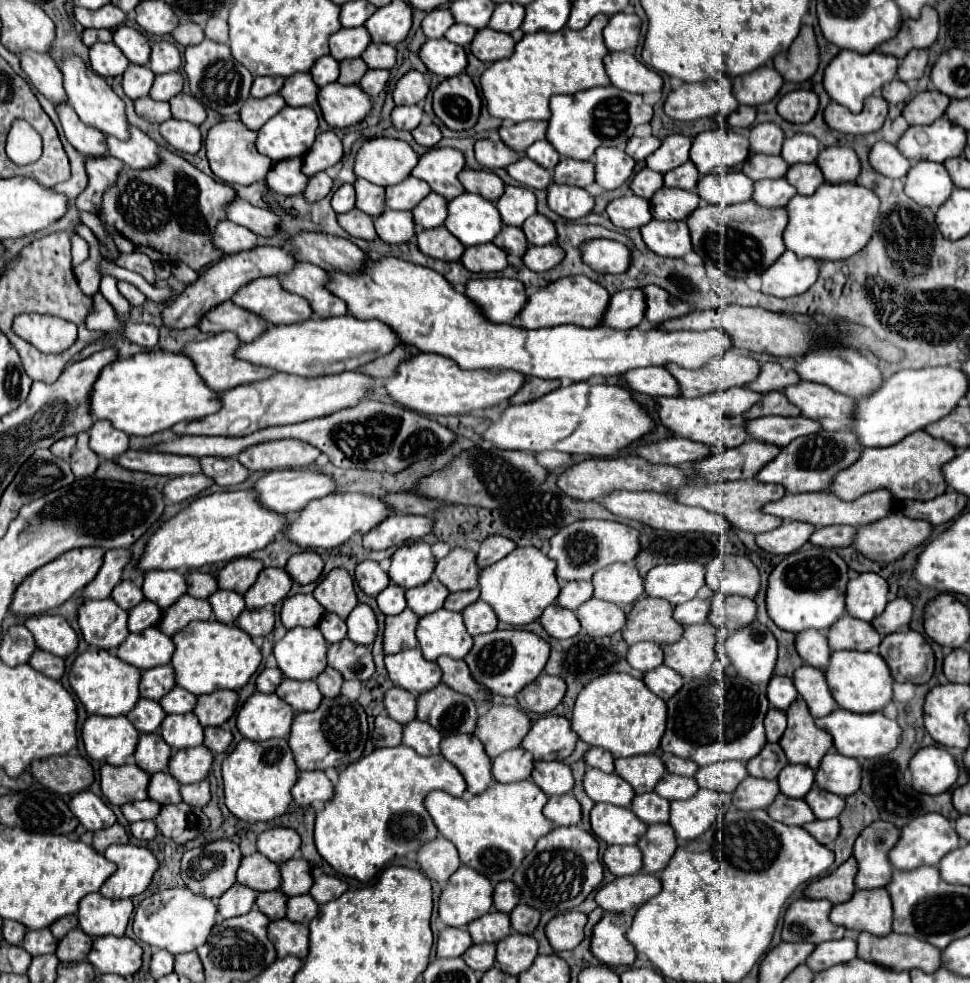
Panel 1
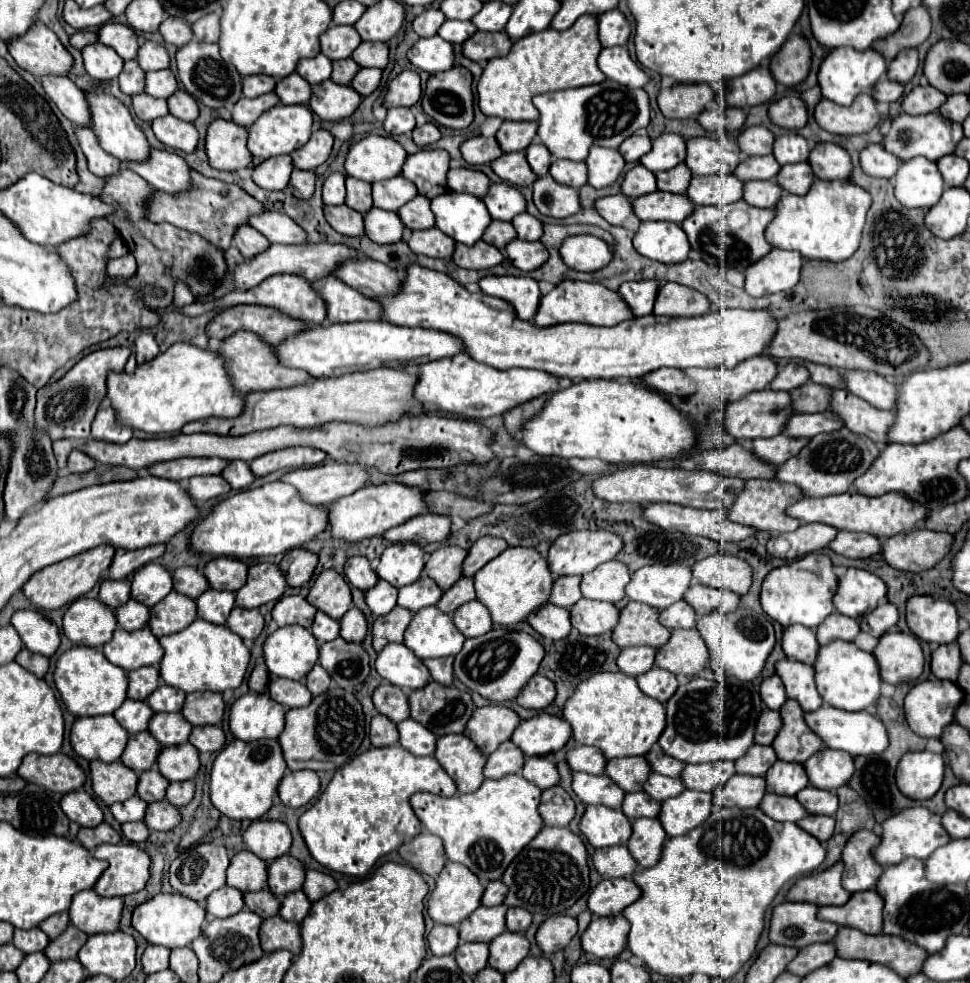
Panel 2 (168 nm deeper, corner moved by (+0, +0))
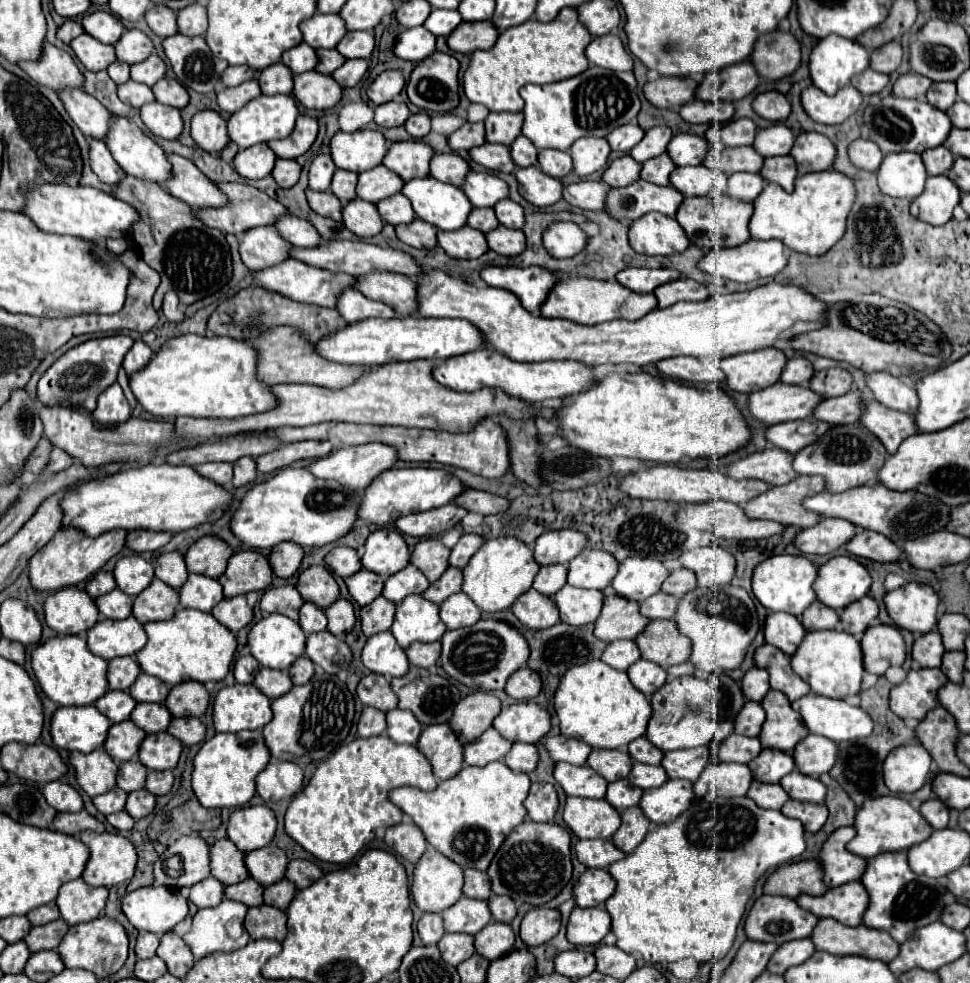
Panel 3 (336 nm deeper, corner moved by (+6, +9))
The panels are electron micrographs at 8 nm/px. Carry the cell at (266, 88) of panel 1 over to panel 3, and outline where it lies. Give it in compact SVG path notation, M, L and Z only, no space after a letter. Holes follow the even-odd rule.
M228 66L228 70L224 70L222 74L222 84L224 86L238 86L246 80L254 78L254 70L248 66Z

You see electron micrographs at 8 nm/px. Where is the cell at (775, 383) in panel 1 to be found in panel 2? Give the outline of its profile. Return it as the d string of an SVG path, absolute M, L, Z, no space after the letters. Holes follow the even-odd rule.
M788 363L786 367L782 367L778 371L774 381L770 383L770 389L774 389L774 391L792 391L792 389L804 385L808 381L808 377L810 375L808 375L808 371L802 365Z

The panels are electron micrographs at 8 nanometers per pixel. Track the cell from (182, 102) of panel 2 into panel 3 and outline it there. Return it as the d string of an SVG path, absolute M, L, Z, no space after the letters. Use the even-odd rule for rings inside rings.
M162 78L152 86L154 98L160 104L182 110L188 104L188 92L176 78Z

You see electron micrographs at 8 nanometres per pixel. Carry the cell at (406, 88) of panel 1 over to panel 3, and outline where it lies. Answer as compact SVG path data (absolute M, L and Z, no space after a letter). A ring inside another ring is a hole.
M386 70L380 76L376 76L376 80L368 86L366 94L378 106L390 102L396 94L400 94L402 88L404 88L404 76L398 70Z

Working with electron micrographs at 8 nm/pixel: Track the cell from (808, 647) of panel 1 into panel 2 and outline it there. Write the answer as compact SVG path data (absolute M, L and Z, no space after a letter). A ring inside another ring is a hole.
M804 625L786 627L784 637L782 637L782 649L788 659L796 659L796 661L814 665L818 657L818 649L820 649L816 631Z

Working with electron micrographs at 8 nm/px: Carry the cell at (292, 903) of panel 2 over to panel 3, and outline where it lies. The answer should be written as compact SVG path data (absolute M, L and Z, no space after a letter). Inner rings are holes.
M280 880L280 882L270 884L270 886L264 888L264 904L286 910L290 900L294 898L294 894L296 894L296 886L290 884L288 880Z

